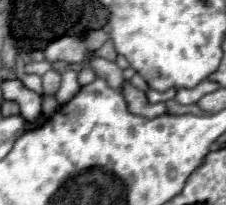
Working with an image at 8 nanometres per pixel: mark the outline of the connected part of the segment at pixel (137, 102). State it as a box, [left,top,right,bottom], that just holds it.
[122,82,168,118]

